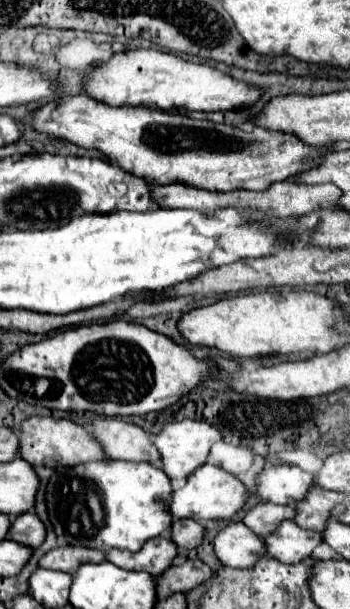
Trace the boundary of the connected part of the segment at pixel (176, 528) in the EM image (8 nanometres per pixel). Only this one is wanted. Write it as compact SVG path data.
M175 520L171 524L171 540L179 548L195 548L203 540L203 526L195 524L195 520Z

